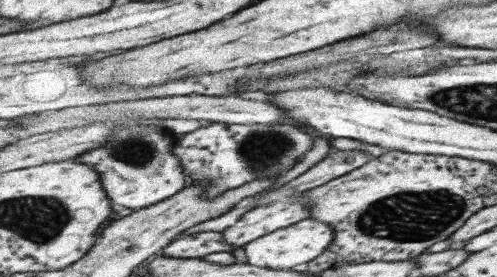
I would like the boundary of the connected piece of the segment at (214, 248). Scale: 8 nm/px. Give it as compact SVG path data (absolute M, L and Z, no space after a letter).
M205 231L175 239L165 250L159 252L166 258L199 258L215 252L233 252L233 245L225 241L223 232Z

